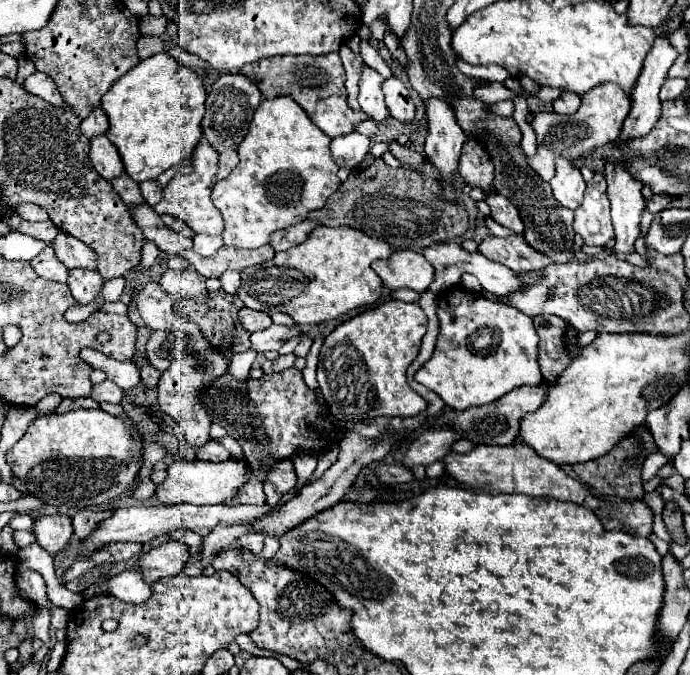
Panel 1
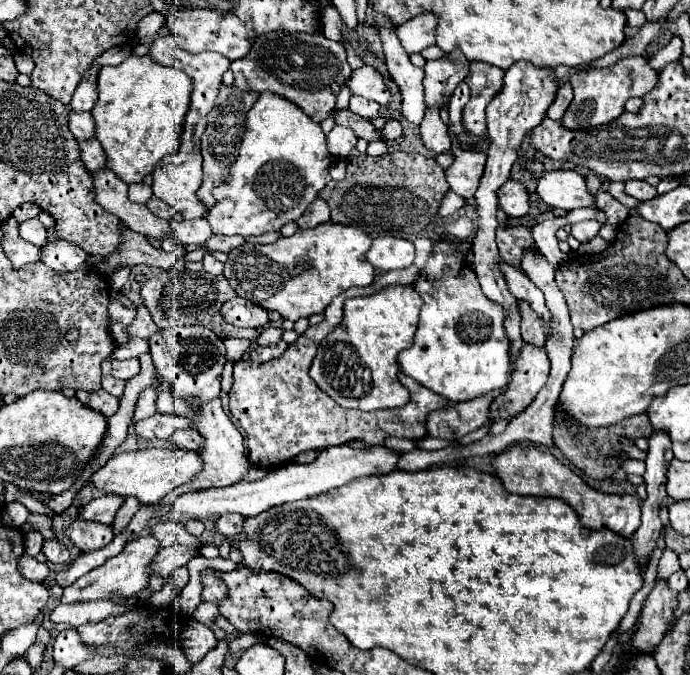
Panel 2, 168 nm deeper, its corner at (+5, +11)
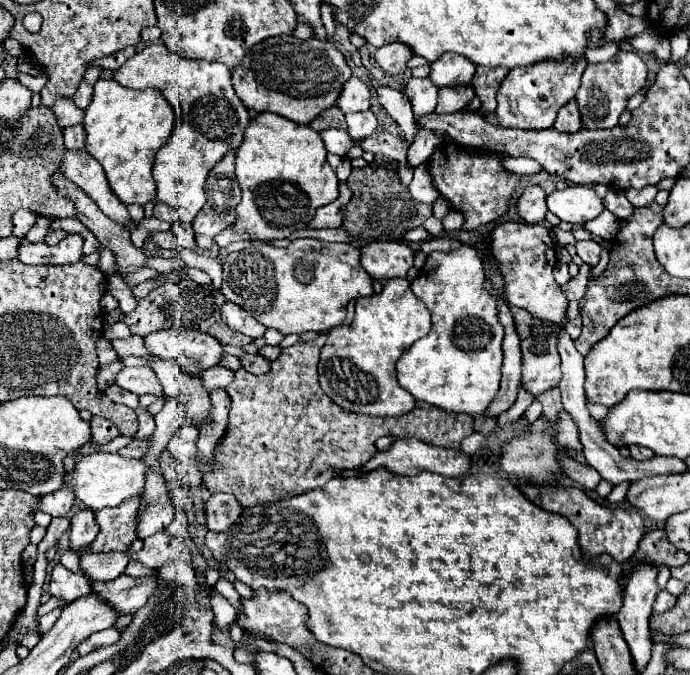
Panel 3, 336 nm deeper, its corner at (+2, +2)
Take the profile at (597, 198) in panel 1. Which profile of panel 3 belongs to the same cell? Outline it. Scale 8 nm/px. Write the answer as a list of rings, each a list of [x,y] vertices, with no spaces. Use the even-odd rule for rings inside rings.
[[[577,241],[577,255],[591,267],[595,267],[601,259],[601,253],[603,253],[603,245],[601,243],[595,243],[595,241]]]

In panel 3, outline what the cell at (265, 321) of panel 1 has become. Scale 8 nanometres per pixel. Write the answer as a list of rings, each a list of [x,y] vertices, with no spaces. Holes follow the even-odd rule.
[[[225,303],[223,307],[221,307],[221,317],[223,317],[223,321],[233,329],[233,331],[239,331],[239,333],[243,333],[243,335],[247,335],[247,337],[251,337],[251,339],[259,339],[259,337],[263,337],[263,333],[265,333],[265,325],[261,325],[259,321],[255,321],[245,309],[241,309],[241,307],[237,307],[235,303]]]

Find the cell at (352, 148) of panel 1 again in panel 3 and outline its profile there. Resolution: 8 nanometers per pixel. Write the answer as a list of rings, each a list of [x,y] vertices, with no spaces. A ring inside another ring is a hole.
[[[325,129],[321,131],[321,139],[325,143],[325,149],[339,157],[345,157],[347,151],[353,147],[353,139],[349,137],[347,131],[341,129]]]

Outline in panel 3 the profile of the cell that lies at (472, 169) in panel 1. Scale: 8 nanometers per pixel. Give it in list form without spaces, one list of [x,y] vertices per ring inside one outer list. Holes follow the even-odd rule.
[[[477,67],[477,73],[473,77],[473,87],[475,87],[475,95],[481,97],[483,107],[479,109],[483,115],[489,115],[491,111],[495,111],[497,101],[495,95],[501,87],[501,81],[507,77],[509,69],[485,69],[485,67]]]

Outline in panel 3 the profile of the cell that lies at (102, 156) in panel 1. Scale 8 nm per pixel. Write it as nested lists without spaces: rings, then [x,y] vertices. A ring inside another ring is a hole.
[[[61,97],[61,101],[55,101],[51,105],[51,111],[53,111],[53,115],[57,119],[57,125],[61,129],[71,127],[71,125],[77,125],[77,123],[83,121],[83,111],[77,109],[77,105],[71,99],[65,101],[65,97]]]

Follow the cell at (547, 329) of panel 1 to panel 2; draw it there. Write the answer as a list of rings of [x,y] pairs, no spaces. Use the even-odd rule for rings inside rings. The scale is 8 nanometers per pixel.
[[[520,302],[518,308],[520,308],[520,316],[522,316],[522,340],[526,344],[534,344],[536,348],[542,348],[546,344],[544,320],[526,302]]]

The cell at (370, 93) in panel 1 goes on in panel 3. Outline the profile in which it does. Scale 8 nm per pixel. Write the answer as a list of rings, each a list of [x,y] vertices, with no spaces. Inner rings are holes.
[[[371,111],[347,113],[345,119],[347,119],[347,133],[353,139],[365,139],[377,129],[377,119],[375,119],[375,115]]]

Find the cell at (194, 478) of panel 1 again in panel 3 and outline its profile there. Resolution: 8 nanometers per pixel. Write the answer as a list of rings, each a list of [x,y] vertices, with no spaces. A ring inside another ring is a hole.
[[[89,453],[89,455],[75,455],[73,471],[65,471],[63,485],[73,489],[75,497],[83,501],[89,509],[99,511],[105,507],[117,507],[129,497],[139,497],[145,485],[145,463],[141,459],[123,459],[117,453]]]

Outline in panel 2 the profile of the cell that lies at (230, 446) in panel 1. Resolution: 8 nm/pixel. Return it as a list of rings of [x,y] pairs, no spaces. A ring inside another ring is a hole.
[[[156,412],[154,416],[134,424],[136,434],[142,436],[142,438],[148,438],[148,440],[154,440],[154,438],[156,440],[166,440],[166,438],[170,438],[180,428],[192,428],[190,420],[182,418],[182,416],[160,414],[160,412]]]

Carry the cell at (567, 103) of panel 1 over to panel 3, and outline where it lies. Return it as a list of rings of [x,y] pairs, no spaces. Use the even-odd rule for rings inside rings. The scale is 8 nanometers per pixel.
[[[569,101],[557,115],[557,121],[553,125],[557,131],[565,131],[565,133],[573,133],[577,129],[581,129],[581,115],[579,115],[579,109],[577,109],[577,101]]]

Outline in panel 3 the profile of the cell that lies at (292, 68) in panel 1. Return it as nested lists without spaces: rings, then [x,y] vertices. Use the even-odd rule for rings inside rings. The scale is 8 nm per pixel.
[[[277,35],[257,43],[231,73],[235,93],[249,109],[257,113],[271,111],[303,125],[333,107],[341,85],[351,77],[351,69],[337,51],[335,41],[299,39],[295,35]]]

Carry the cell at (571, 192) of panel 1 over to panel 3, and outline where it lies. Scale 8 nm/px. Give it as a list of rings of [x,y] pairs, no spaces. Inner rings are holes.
[[[571,185],[567,189],[557,189],[547,197],[547,207],[553,211],[561,221],[571,225],[585,225],[599,217],[605,209],[603,201],[591,187]]]

